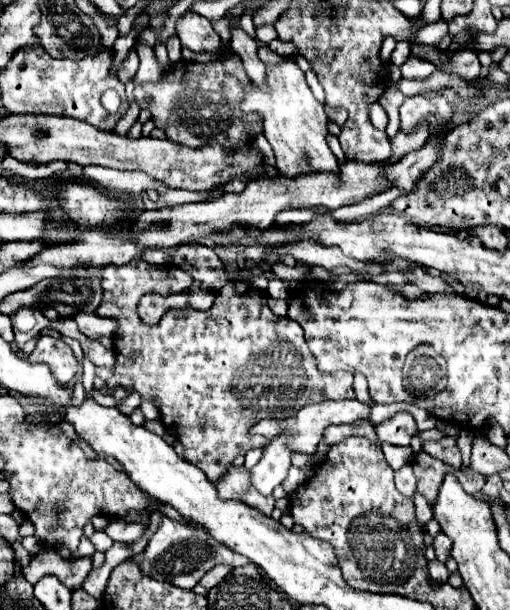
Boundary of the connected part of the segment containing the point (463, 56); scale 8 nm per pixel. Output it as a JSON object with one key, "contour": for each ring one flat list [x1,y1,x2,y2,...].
{"contour":[[413,46,413,54,427,58,429,62,433,62,439,70,443,70,447,74,453,74,453,72,459,74,467,82,479,78,479,72,481,72,481,62,479,62,477,54,471,50,455,52,455,54,451,54,451,52,441,54,431,46]]}

